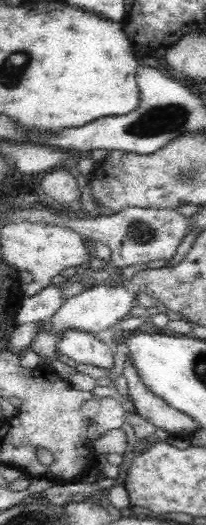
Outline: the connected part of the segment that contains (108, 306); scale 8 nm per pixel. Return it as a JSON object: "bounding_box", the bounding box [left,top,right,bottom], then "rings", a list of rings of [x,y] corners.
{"bounding_box":[46,284,139,339],"rings":[[[121,284],[89,288],[67,299],[67,302],[57,310],[55,316],[46,325],[57,339],[61,338],[62,332],[65,330],[79,330],[97,334],[97,332],[107,330],[127,318],[129,312],[139,304],[136,299],[138,293],[138,290],[135,292],[134,288],[125,288]]]}

